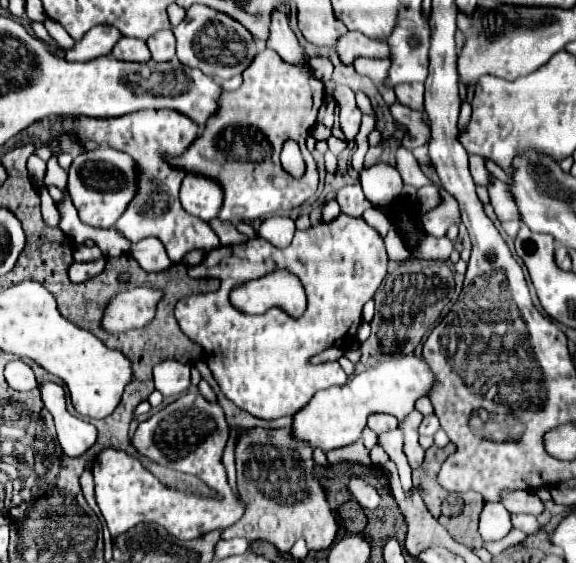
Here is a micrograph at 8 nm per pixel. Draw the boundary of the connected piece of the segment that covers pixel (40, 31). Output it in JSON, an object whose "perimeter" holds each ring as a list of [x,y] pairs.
{"perimeter":[[[30,22],[30,26],[32,27],[32,29],[34,30],[35,35],[42,39],[42,41],[44,41],[45,43],[47,43],[48,45],[59,49],[59,46],[56,44],[56,42],[50,37],[50,35],[48,34],[47,30],[45,29],[44,25],[42,23],[38,23],[38,22]]]}

